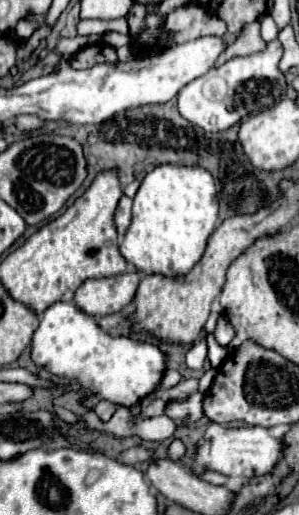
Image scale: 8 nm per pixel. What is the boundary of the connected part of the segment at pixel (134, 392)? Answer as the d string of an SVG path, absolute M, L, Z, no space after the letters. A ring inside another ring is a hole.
M53 303L43 315L39 329L33 335L33 361L41 367L47 367L57 377L77 379L83 387L91 389L95 395L85 401L89 407L95 407L101 399L111 403L119 403L123 407L139 405L163 379L165 373L165 357L159 347L143 341L133 341L129 337L109 337L99 327L97 321L75 307L75 303Z

